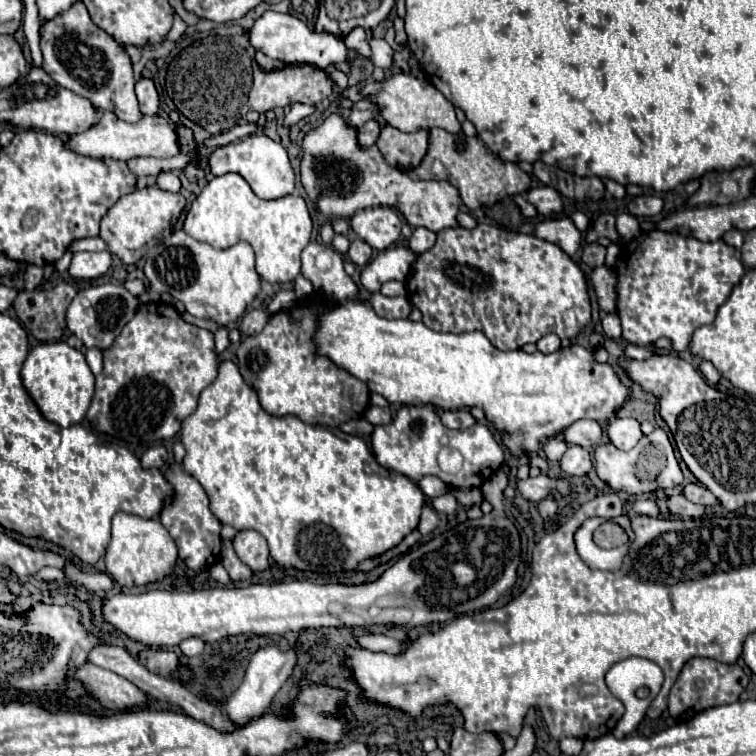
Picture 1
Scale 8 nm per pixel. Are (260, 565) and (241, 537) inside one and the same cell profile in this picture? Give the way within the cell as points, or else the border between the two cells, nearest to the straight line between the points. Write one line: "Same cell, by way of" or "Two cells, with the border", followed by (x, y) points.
Same cell, by way of (258, 565), (241, 546)

